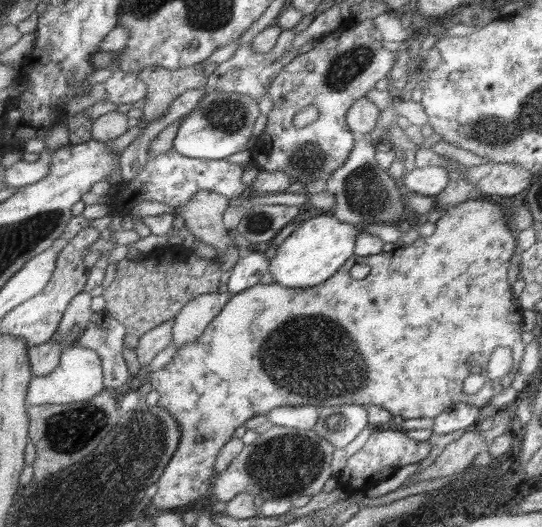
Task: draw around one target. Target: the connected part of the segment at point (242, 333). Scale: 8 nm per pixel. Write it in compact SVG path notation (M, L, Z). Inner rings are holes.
M483 198L466 200L460 204L448 207L448 209L441 212L434 226L436 228L433 231L434 234L431 234L428 238L418 237L418 240L412 242L408 248L394 247L394 252L380 251L378 254L366 256L356 256L353 254L350 258L346 259L346 262L330 278L316 286L310 288L285 288L274 282L269 284L260 284L258 282L255 286L232 295L198 338L188 342L188 344L184 344L184 346L177 347L176 352L167 364L148 375L147 380L150 382L151 388L159 393L157 404L162 408L166 408L180 424L178 446L176 446L170 462L166 464L162 474L158 477L158 481L155 483L158 489L152 497L152 504L154 504L157 510L170 511L170 509L180 508L184 504L190 506L190 503L194 503L194 500L199 500L206 496L210 491L212 479L215 476L214 460L216 460L216 455L222 446L226 444L226 441L231 439L233 432L242 430L244 422L248 418L252 418L252 416L259 414L266 416L268 411L277 406L288 406L290 404L290 400L288 400L290 394L294 394L296 398L306 398L306 400L298 400L298 404L310 404L310 406L330 406L330 404L332 406L342 406L342 404L365 406L374 404L374 406L381 406L391 415L407 419L434 418L445 408L448 408L450 404L454 404L454 402L466 402L470 406L482 408L483 405L487 405L488 400L494 394L498 394L501 390L510 386L512 378L516 376L516 372L519 370L525 346L520 336L523 331L523 310L518 308L516 300L512 298L512 292L510 292L510 286L508 286L508 280L506 280L506 270L510 266L510 256L517 251L516 238L512 235L514 230L511 228L510 223L506 222L500 204L494 202L494 200L483 200ZM361 262L370 266L370 274L366 278L362 278L362 280L352 280L348 272L350 272L350 268L354 264L360 264ZM501 346L508 347L512 351L513 360L510 370L502 378L489 380L486 377L484 384L477 393L466 394L462 392L462 381L464 378L468 374L486 374L486 365L488 365L488 359L490 359L492 351L496 347Z

